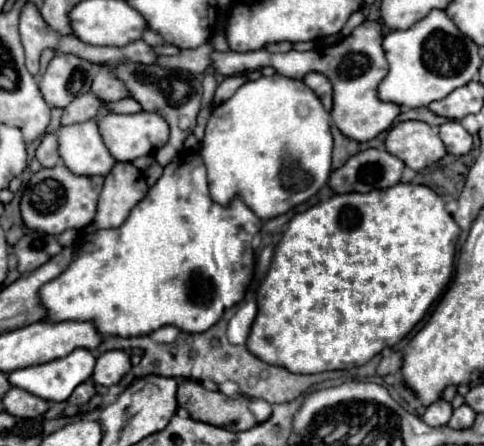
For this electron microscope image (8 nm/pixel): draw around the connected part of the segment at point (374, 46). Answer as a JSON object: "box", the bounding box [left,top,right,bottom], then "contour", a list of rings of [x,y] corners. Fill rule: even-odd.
{"box":[213,20,399,142],"contour":[[[365,20],[361,26],[357,26],[351,36],[343,38],[335,46],[325,46],[319,50],[309,50],[309,52],[295,52],[289,50],[285,54],[269,54],[267,50],[253,50],[253,52],[213,52],[213,68],[221,72],[223,76],[233,76],[233,74],[243,74],[243,72],[253,72],[265,66],[275,68],[275,72],[283,74],[285,78],[295,78],[303,80],[309,72],[321,72],[325,74],[331,84],[333,84],[333,110],[331,116],[339,130],[357,140],[357,142],[367,142],[373,140],[377,134],[389,130],[399,116],[399,106],[393,102],[383,102],[377,96],[377,86],[385,78],[387,72],[387,58],[383,52],[383,32],[381,24],[375,20]]]}

